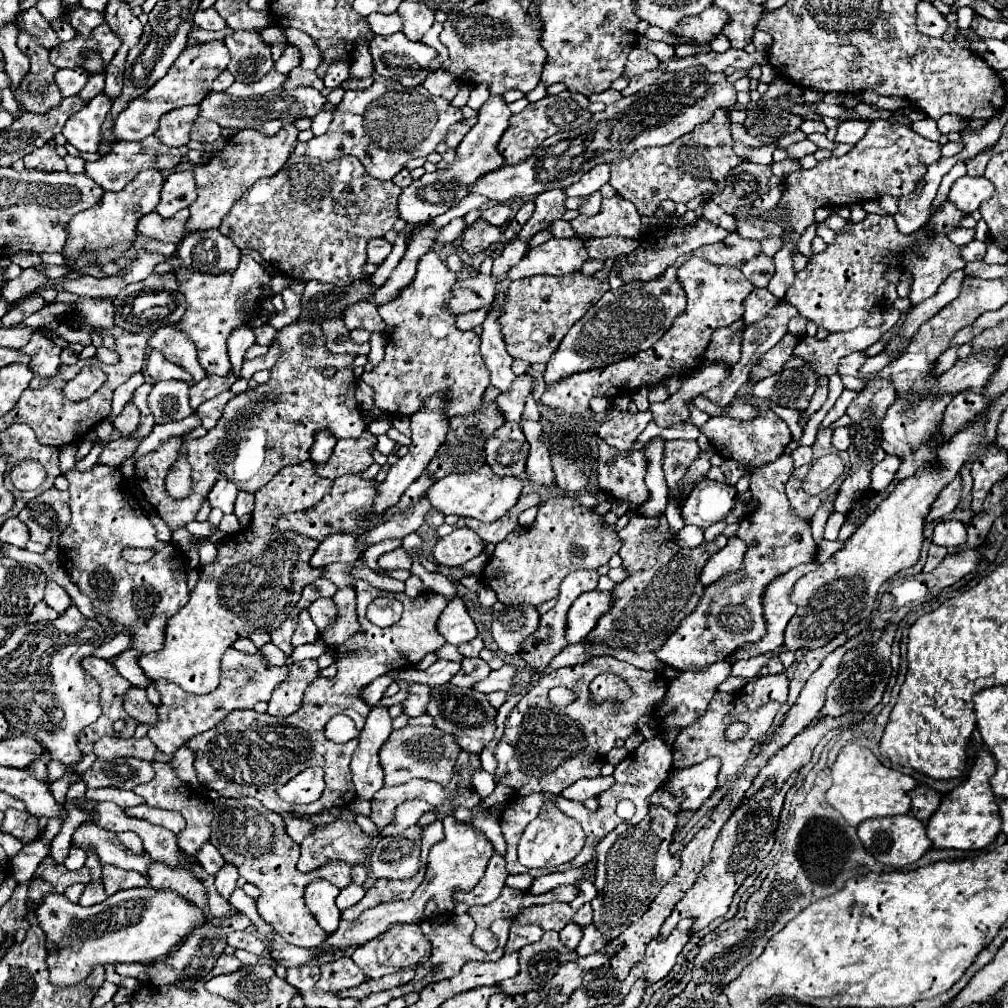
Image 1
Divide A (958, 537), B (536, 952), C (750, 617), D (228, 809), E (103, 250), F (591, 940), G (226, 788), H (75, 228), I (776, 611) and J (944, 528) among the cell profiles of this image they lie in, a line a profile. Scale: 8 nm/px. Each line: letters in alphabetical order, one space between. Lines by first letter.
A J
B
C
D
E H
F
G
I

